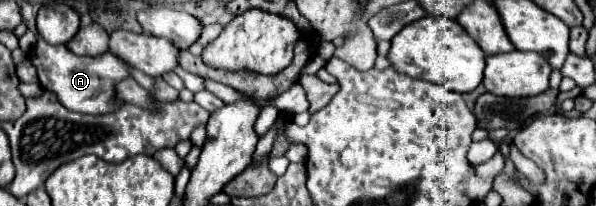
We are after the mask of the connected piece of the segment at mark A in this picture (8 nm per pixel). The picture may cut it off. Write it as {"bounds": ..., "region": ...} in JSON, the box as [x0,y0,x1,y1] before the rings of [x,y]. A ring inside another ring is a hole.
{"bounds":[30,39,128,115],"region":[[[38,39],[30,53],[30,63],[36,67],[38,81],[44,89],[54,91],[60,99],[60,103],[76,113],[86,115],[104,115],[112,111],[114,105],[114,85],[128,75],[128,63],[122,59],[116,59],[116,55],[98,55],[98,57],[78,57],[70,53],[64,45],[50,45],[44,39]]]}

